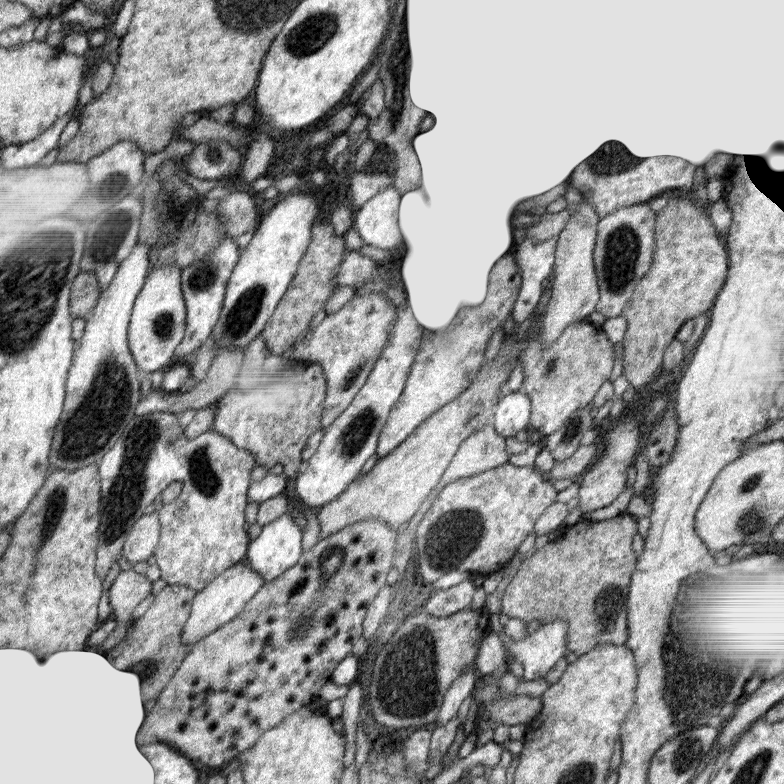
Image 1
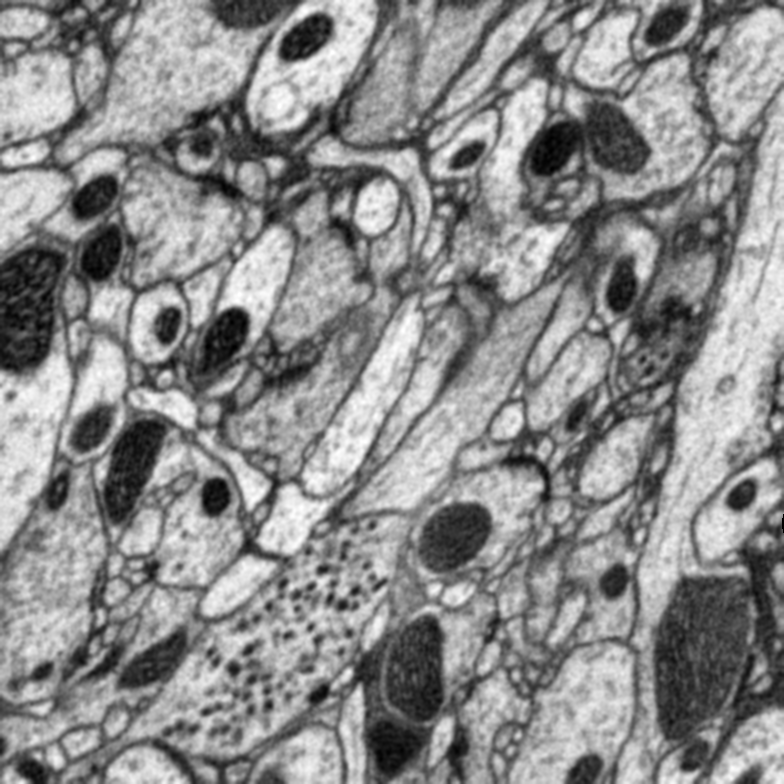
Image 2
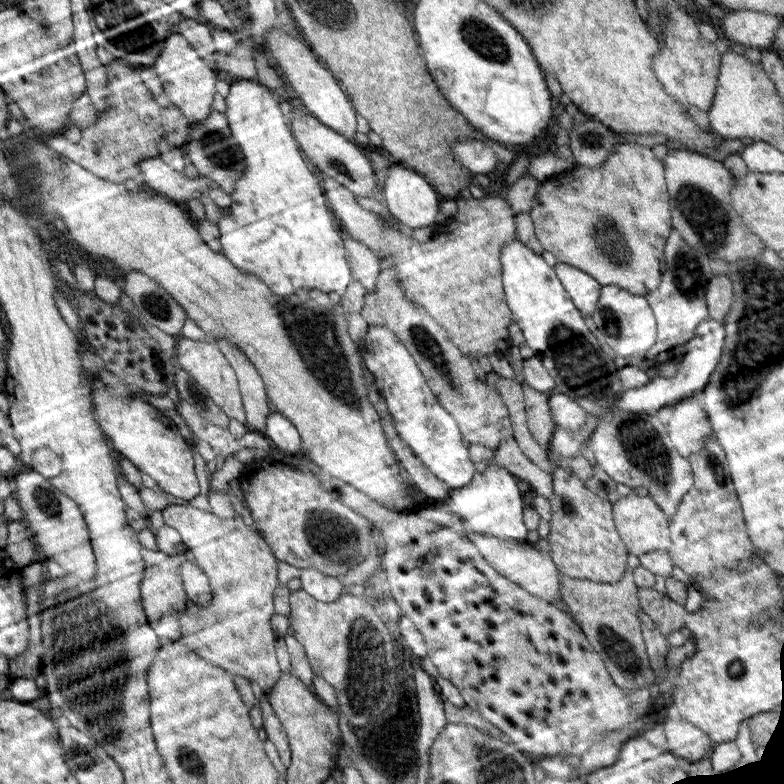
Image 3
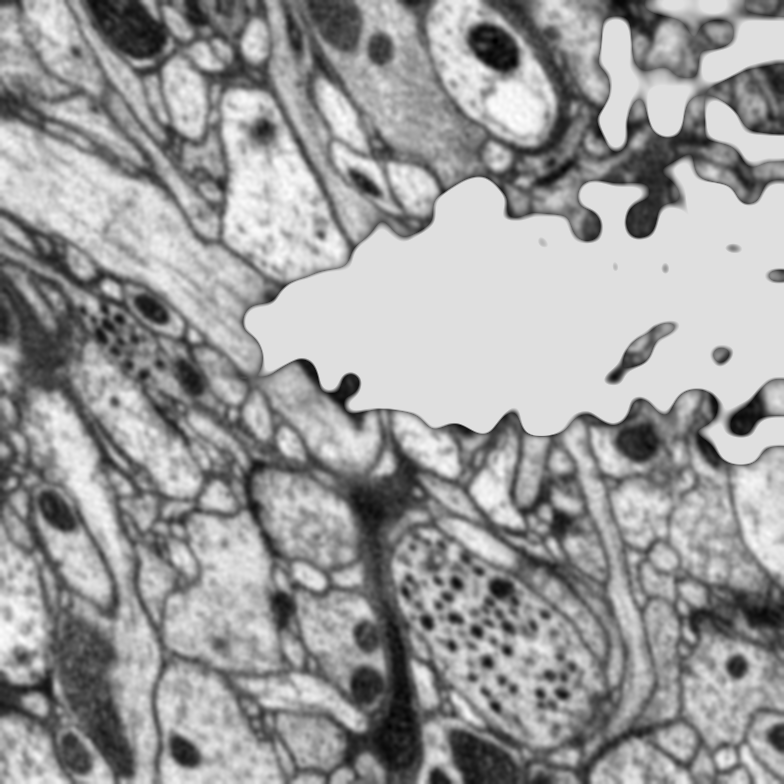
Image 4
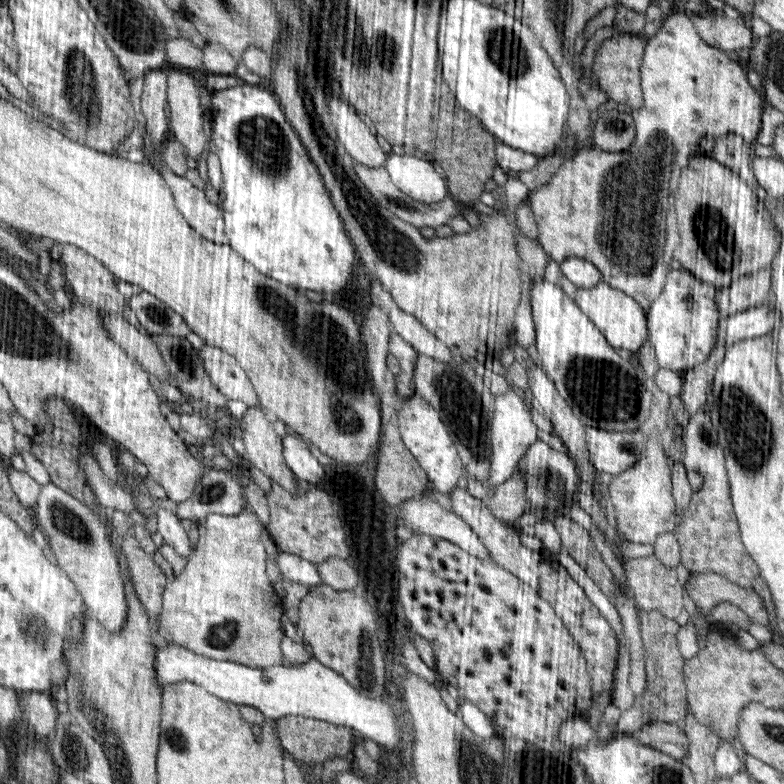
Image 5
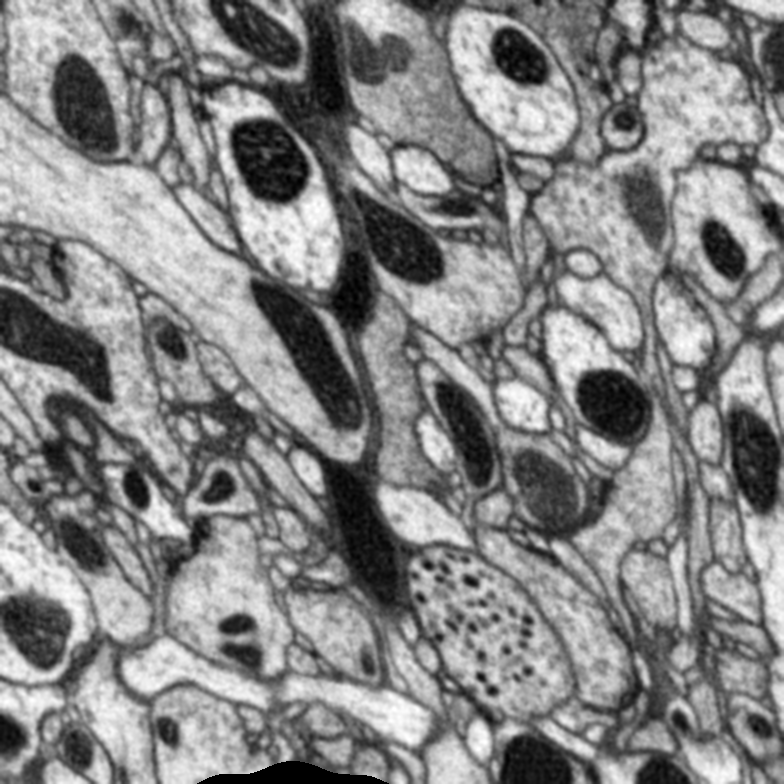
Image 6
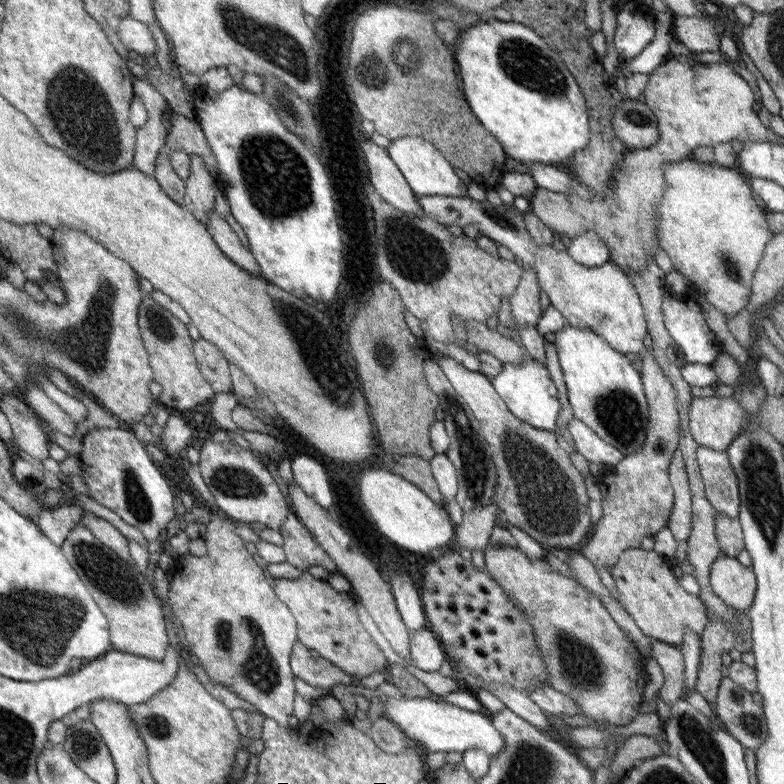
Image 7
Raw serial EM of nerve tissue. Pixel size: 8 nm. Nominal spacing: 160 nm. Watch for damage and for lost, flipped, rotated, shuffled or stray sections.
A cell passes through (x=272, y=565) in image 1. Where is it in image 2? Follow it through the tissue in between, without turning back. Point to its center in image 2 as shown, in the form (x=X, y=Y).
(x=284, y=534)

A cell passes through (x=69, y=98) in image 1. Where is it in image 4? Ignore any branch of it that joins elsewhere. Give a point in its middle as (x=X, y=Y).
(x=750, y=109)

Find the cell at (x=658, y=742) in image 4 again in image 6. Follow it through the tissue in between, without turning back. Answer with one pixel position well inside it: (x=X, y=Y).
(x=653, y=736)

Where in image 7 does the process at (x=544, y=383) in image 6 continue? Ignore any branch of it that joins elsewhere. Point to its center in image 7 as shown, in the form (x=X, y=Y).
(x=507, y=351)

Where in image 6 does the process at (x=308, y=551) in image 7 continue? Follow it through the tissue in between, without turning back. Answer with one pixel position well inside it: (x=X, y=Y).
(x=292, y=533)

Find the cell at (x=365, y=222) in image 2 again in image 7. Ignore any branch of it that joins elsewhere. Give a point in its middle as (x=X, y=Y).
(x=429, y=173)

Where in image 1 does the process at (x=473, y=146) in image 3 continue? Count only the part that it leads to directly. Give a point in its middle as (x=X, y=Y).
(x=352, y=440)

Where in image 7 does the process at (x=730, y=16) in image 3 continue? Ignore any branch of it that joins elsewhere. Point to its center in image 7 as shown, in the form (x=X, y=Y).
(x=697, y=34)

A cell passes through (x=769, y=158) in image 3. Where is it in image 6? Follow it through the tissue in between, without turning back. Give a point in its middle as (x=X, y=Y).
(x=776, y=187)

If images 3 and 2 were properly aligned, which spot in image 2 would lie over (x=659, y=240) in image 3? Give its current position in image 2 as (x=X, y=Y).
(x=124, y=240)

